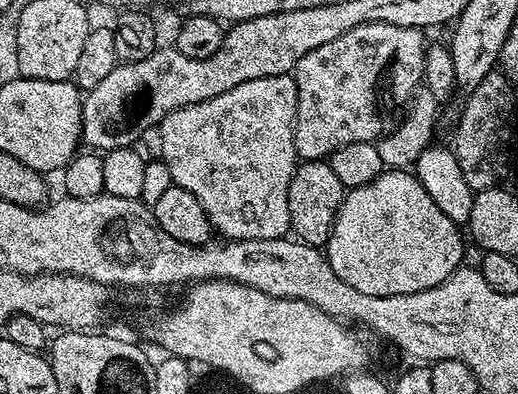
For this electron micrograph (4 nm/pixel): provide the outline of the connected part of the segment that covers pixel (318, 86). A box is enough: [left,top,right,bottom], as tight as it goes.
[293,24,391,161]

